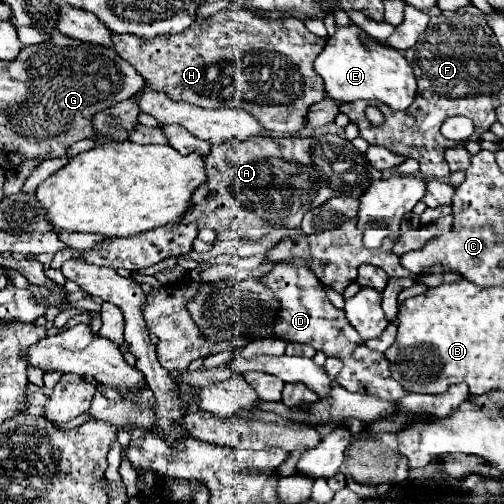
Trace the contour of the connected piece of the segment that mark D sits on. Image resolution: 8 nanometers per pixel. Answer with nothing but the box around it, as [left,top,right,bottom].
[262,258,406,400]

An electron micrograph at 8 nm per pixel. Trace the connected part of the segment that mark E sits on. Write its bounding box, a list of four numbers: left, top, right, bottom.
[314,26,416,110]

